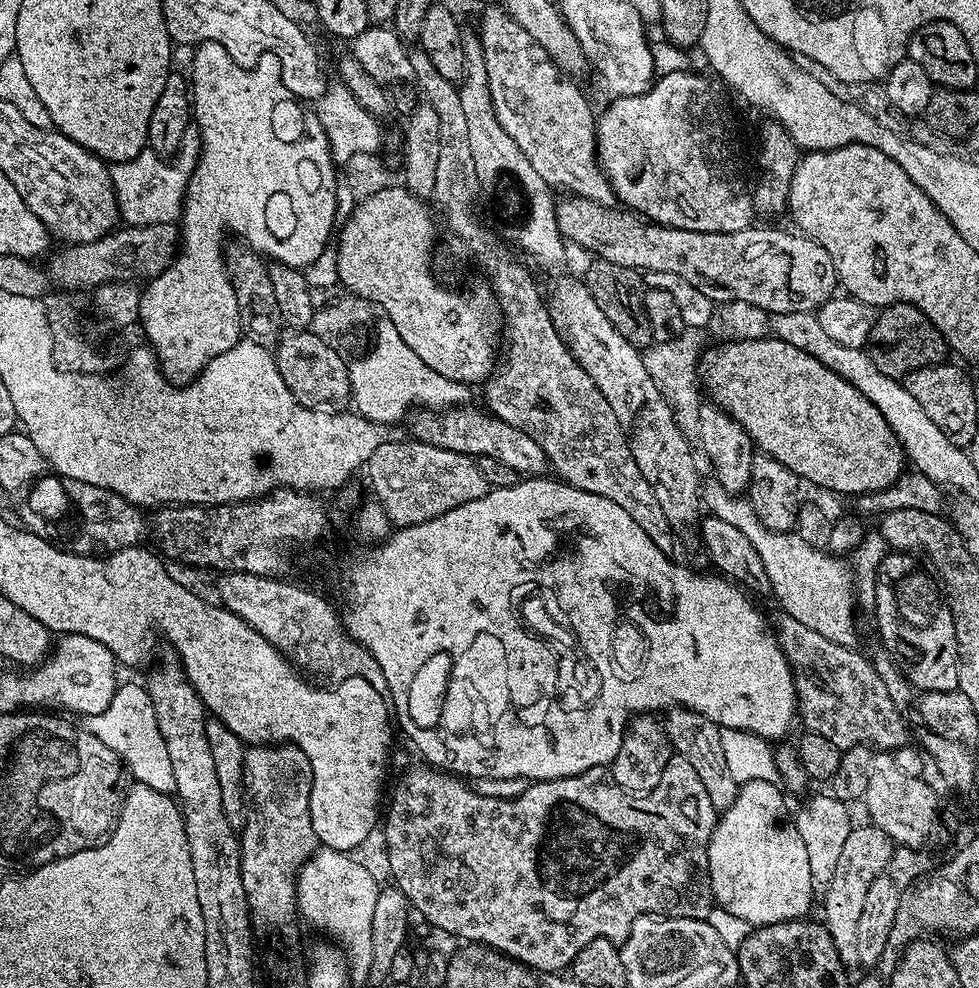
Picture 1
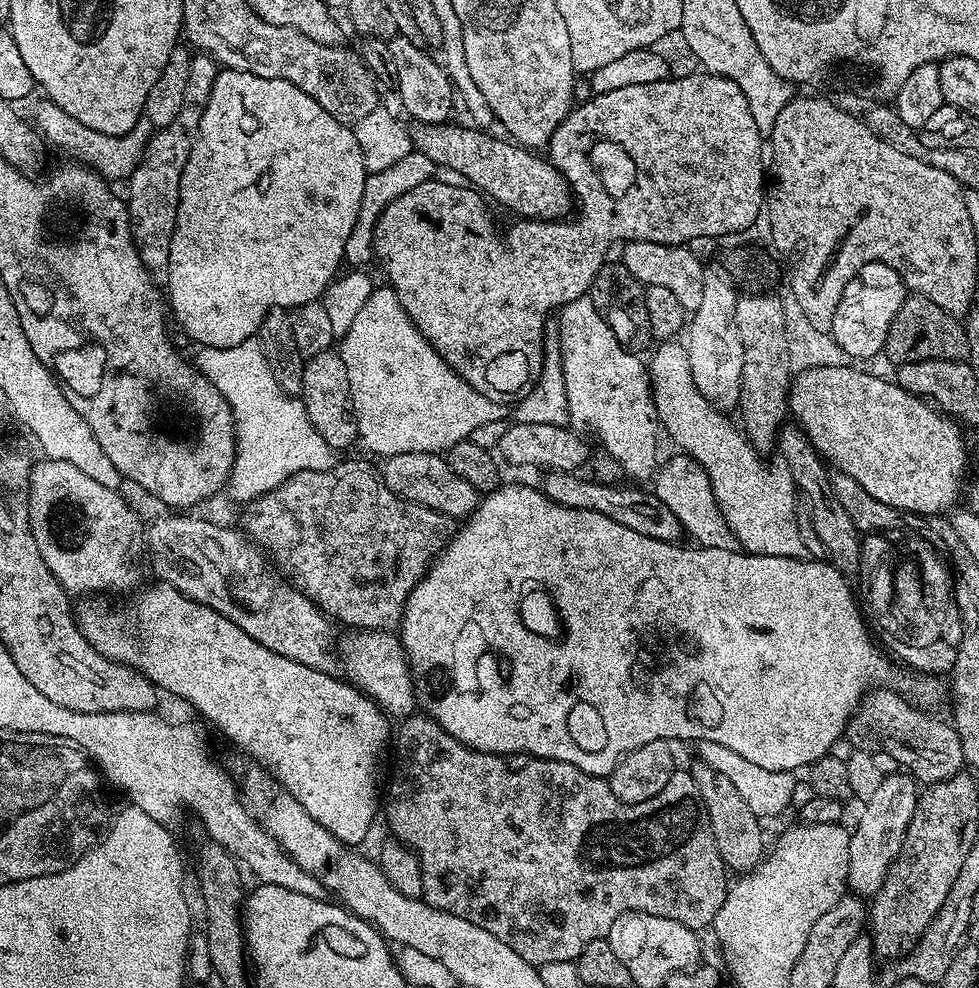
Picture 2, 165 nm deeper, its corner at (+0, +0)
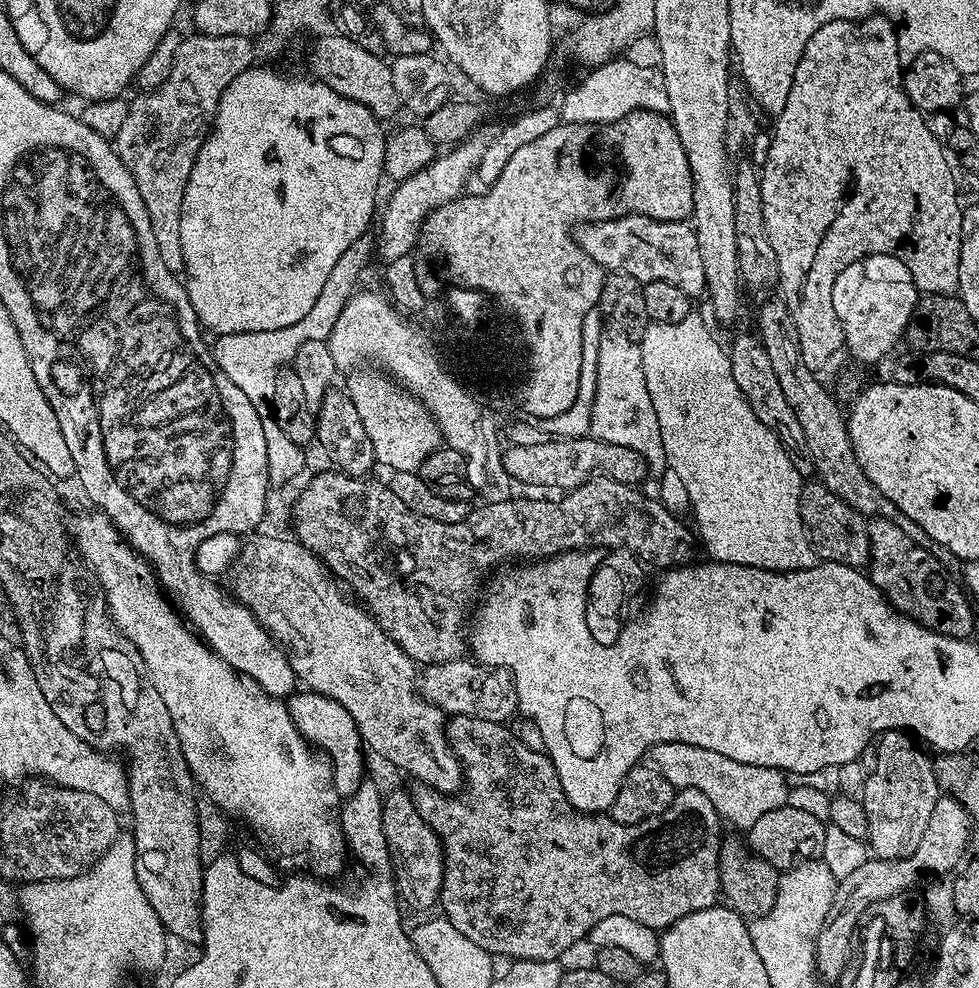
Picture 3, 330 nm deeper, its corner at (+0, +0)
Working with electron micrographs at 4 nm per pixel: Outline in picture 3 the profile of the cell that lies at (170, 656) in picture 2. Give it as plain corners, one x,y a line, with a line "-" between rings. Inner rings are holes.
302,690
293,693
288,700
288,712
291,714
291,720
294,722
296,729
300,732
300,736
307,740
309,745
320,746
325,752
325,757
332,769
332,781
336,788
336,792
341,797
348,797
356,792
358,785
363,783
362,776
362,754
364,755
364,743
360,739
357,726
344,707
334,699
326,699
324,695
318,695
316,692

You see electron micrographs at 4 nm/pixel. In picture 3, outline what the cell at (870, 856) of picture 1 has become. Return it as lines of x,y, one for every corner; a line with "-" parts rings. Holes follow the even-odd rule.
907,731
883,733
875,748
876,765
871,765
862,797
866,822
870,822
866,844
875,859
901,860
914,854
922,842
922,834
926,834
934,806
942,795
940,784
936,781
933,757
928,757
929,753

